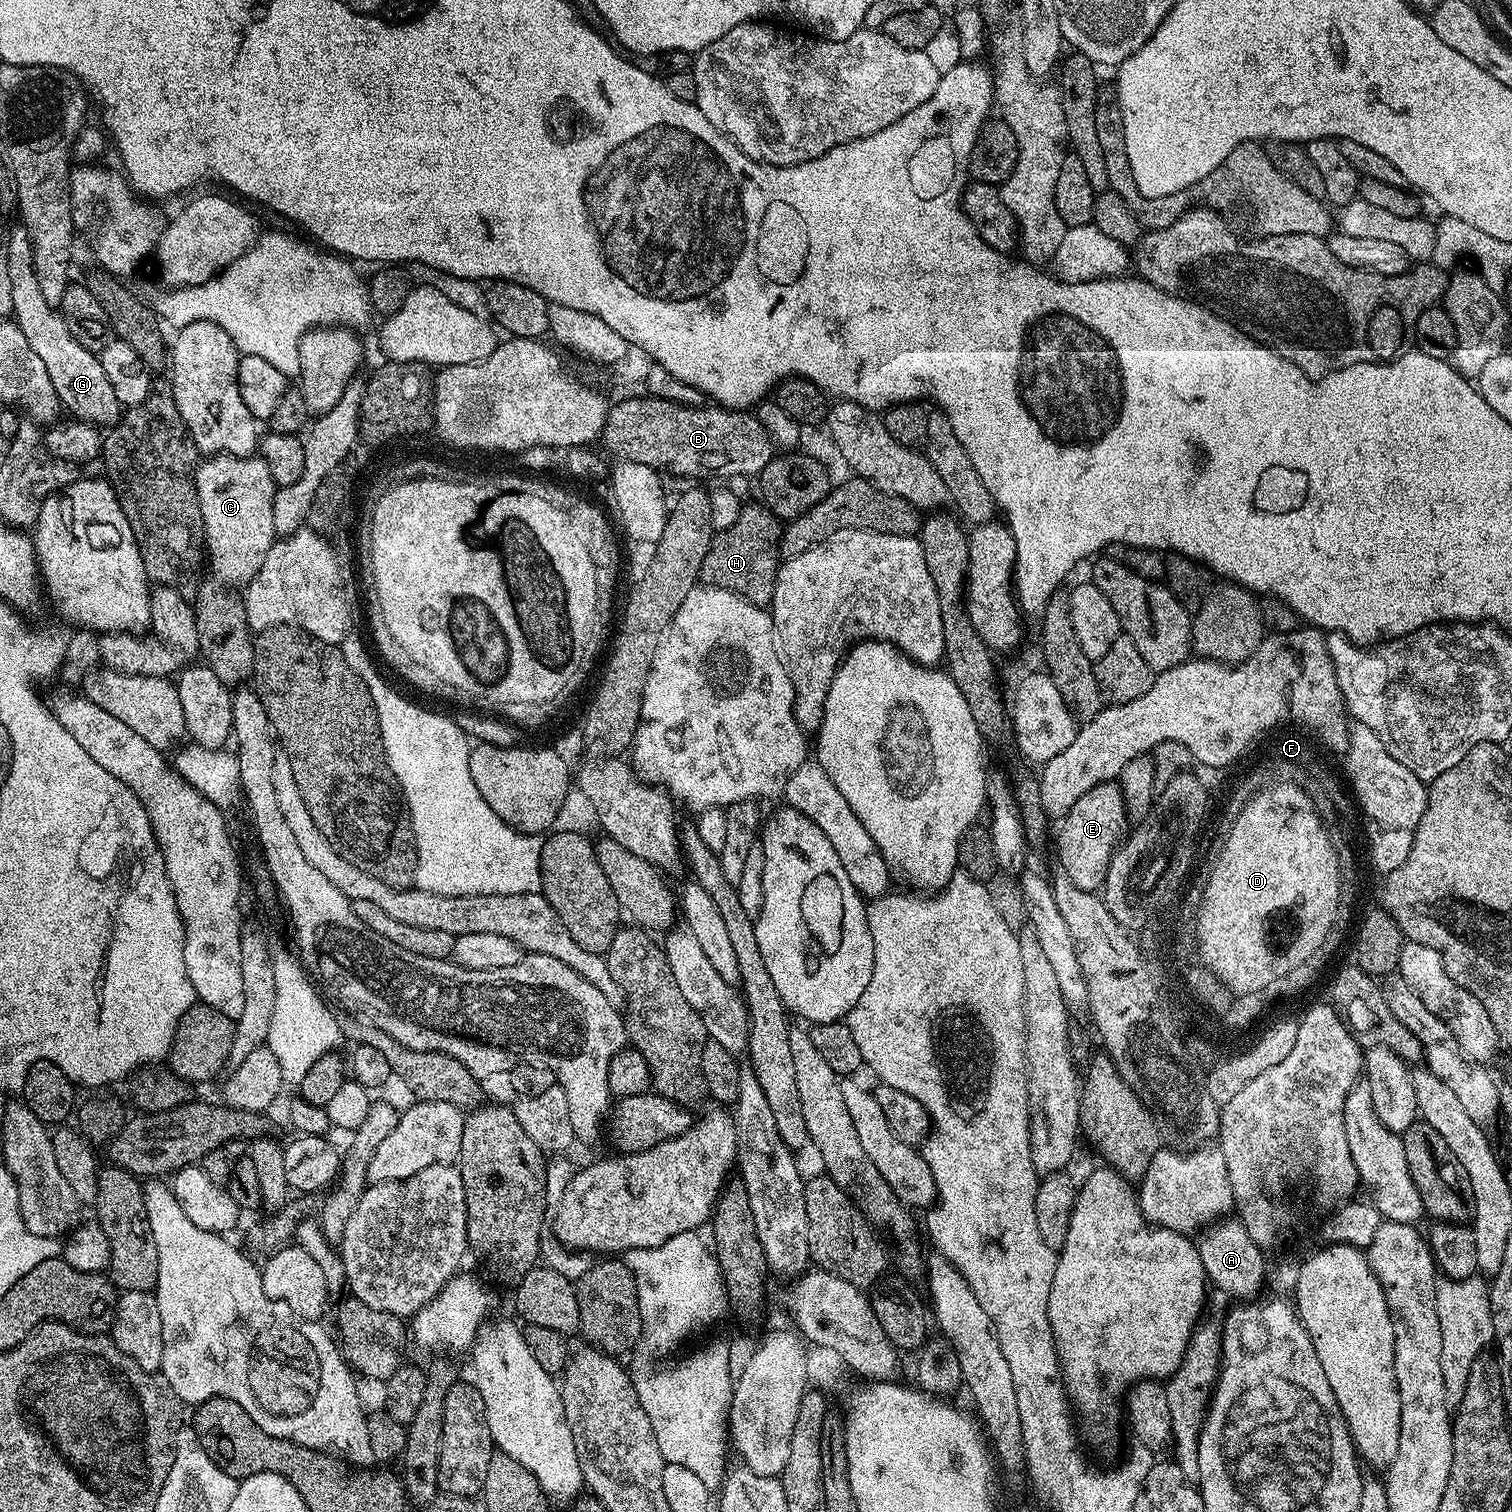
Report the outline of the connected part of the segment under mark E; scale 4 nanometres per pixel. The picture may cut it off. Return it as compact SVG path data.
M1109 782L1094 786L1094 790L1086 790L1086 794L1082 794L1059 821L1060 833L1054 836L1056 860L1079 889L1094 893L1103 889L1112 856L1126 832L1124 820L1123 792L1119 783Z

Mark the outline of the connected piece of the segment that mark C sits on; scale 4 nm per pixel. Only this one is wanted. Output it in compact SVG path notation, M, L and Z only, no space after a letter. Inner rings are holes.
M212 454L196 465L196 493L198 506L202 510L206 564L212 567L211 575L225 586L246 586L262 570L266 554L278 537L274 530L274 498L276 483L272 481L270 466L258 454L250 456L226 456Z

